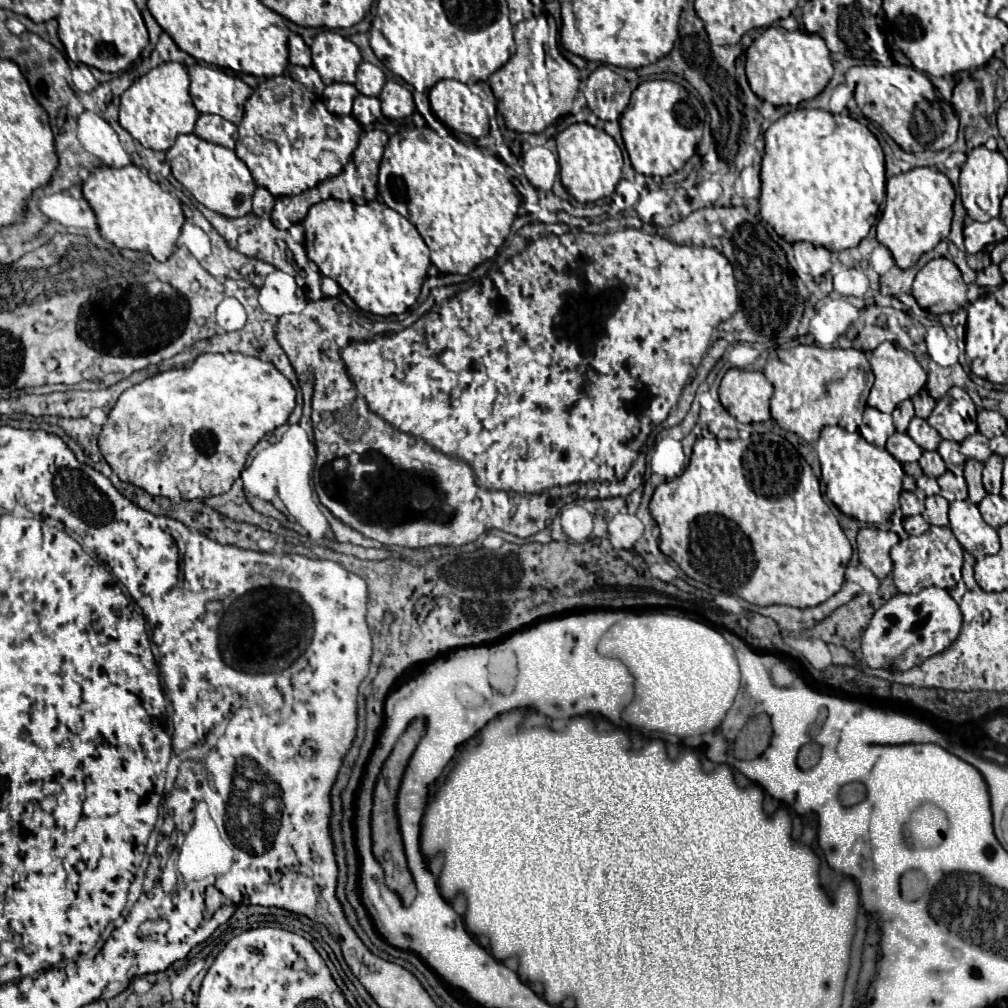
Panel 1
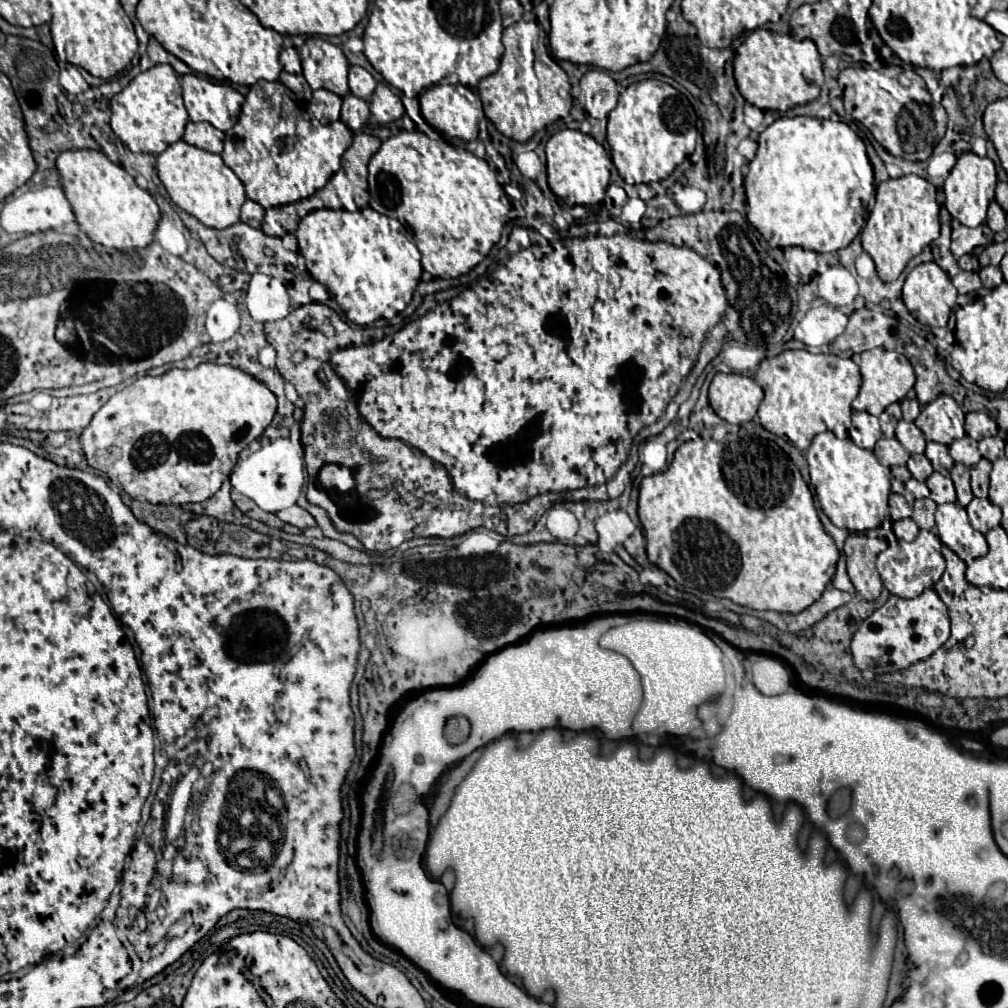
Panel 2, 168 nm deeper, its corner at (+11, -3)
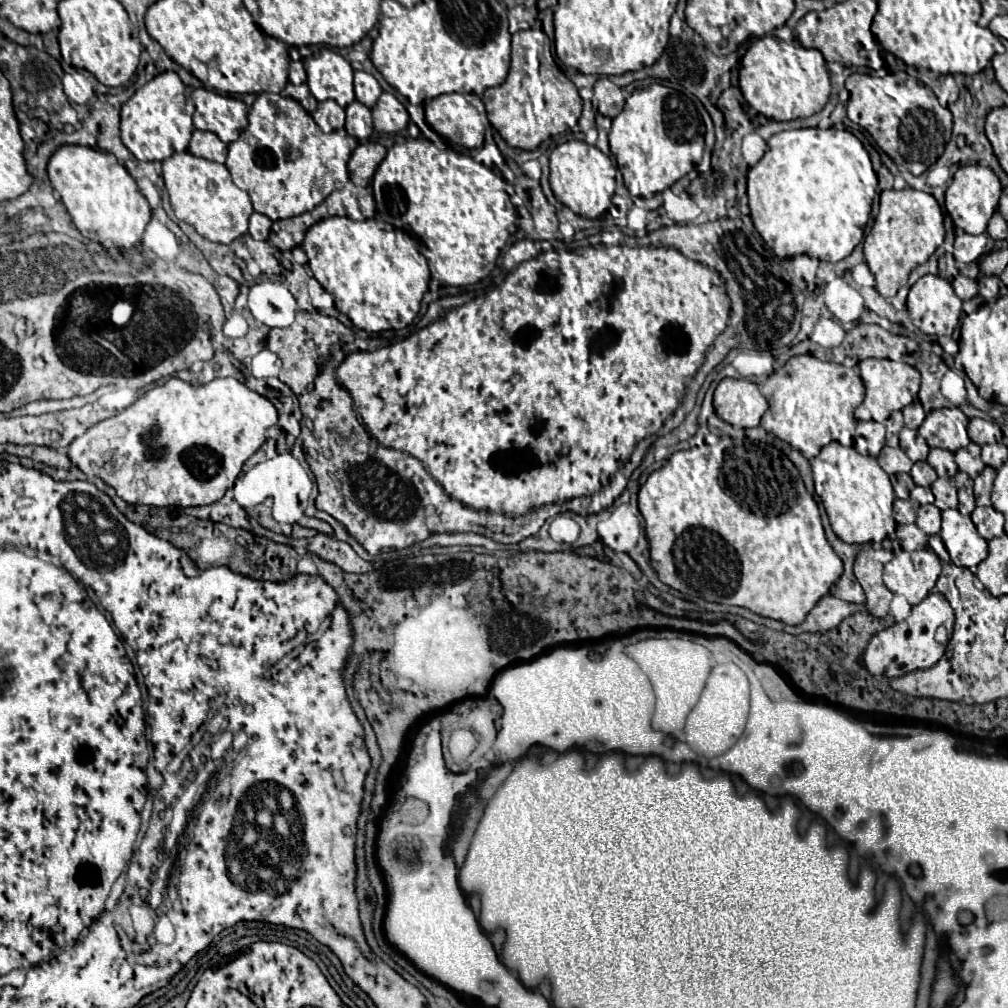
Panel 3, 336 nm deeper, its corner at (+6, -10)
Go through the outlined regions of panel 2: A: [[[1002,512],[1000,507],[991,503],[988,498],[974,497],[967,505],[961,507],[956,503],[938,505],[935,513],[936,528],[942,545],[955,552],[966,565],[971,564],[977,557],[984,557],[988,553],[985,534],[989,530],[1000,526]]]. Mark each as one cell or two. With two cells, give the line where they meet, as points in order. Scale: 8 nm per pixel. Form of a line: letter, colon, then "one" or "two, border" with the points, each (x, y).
A: two, border (964, 507), (969, 522), (984, 534)

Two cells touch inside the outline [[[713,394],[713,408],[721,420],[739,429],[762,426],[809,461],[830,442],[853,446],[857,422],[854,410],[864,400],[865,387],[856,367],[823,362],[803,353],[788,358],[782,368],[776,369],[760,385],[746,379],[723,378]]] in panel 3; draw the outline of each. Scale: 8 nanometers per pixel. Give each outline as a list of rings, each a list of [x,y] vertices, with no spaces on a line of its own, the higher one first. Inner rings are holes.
[[[803,353],[788,358],[782,368],[776,369],[759,385],[759,390],[769,404],[759,426],[799,450],[808,461],[818,456],[830,442],[853,446],[857,422],[854,410],[865,397],[864,383],[856,367],[823,362],[812,354]]]
[[[723,378],[713,394],[716,415],[734,428],[758,427],[768,410],[759,385],[746,379]]]

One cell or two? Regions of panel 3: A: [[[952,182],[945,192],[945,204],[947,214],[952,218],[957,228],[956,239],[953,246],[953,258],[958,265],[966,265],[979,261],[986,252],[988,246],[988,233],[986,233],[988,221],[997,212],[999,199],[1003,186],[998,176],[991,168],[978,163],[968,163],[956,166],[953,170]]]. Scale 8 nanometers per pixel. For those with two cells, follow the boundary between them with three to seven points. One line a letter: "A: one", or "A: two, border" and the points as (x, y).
A: two, border (957, 229), (960, 228), (967, 233), (973, 234), (985, 233)

